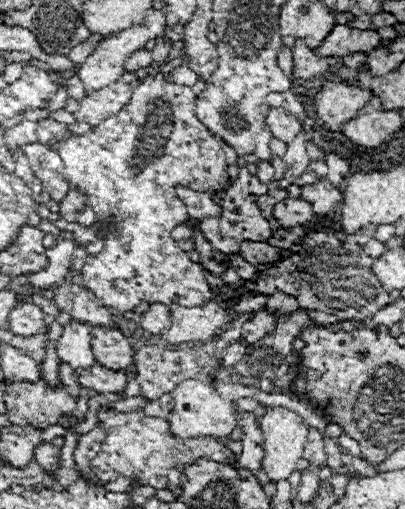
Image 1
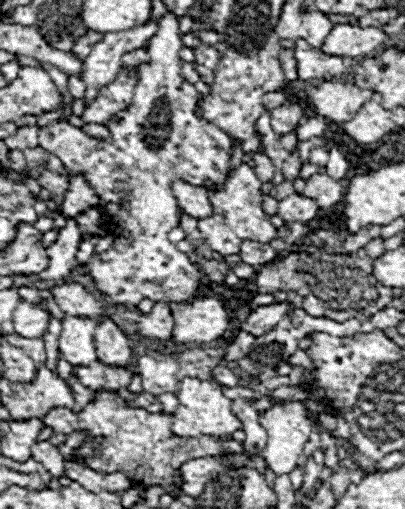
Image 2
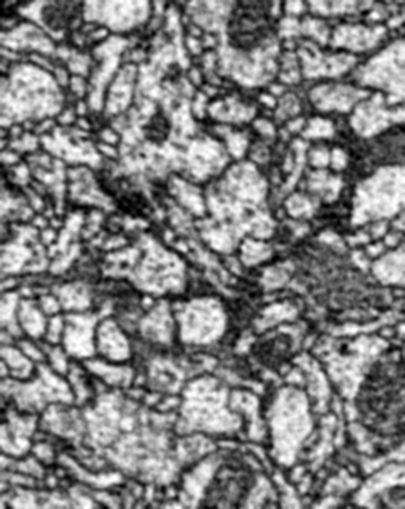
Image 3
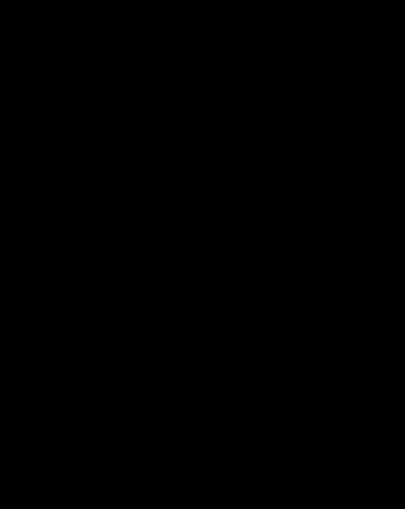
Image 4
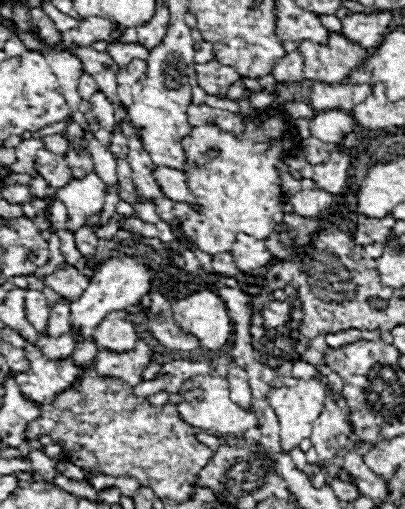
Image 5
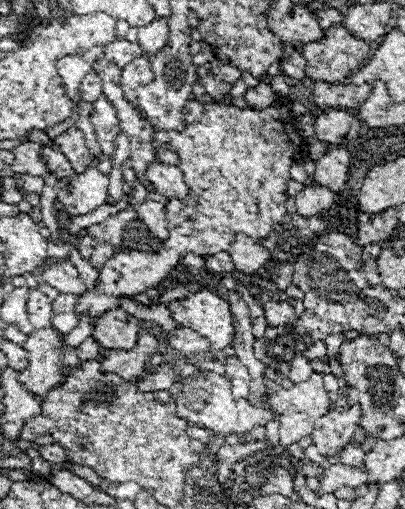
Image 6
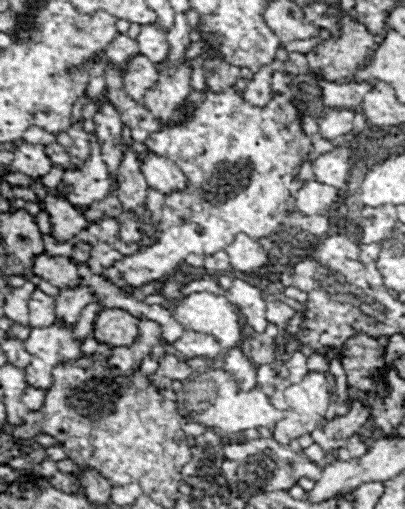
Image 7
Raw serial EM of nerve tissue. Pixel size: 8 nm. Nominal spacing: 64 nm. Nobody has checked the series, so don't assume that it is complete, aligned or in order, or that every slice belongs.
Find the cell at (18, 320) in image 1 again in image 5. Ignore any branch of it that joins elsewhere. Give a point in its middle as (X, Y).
(37, 312)

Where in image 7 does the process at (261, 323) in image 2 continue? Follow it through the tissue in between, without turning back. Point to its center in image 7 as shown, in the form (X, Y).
(278, 313)

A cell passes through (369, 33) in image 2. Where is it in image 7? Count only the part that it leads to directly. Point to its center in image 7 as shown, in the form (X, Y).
(374, 12)

